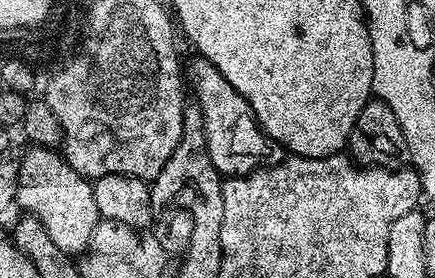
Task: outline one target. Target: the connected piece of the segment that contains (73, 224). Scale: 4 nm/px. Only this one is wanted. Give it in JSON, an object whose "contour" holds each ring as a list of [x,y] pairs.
{"contour":[[[42,144],[30,148],[27,154],[21,155],[21,159],[22,163],[18,173],[17,205],[19,207],[22,205],[21,209],[25,213],[36,216],[36,220],[40,220],[40,224],[44,224],[44,229],[48,231],[48,236],[52,236],[52,241],[56,243],[56,248],[60,248],[60,252],[71,256],[81,256],[88,248],[88,244],[92,240],[92,232],[100,221],[91,179],[76,173],[57,149],[47,148]]]}

